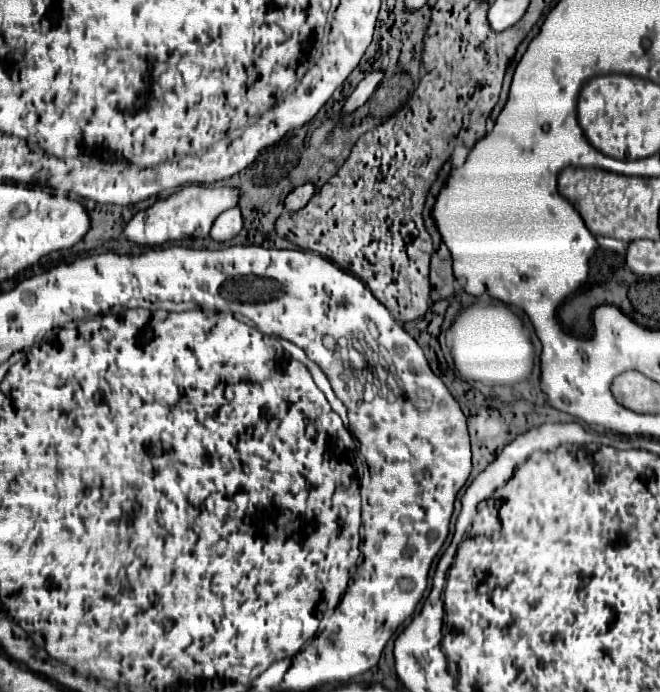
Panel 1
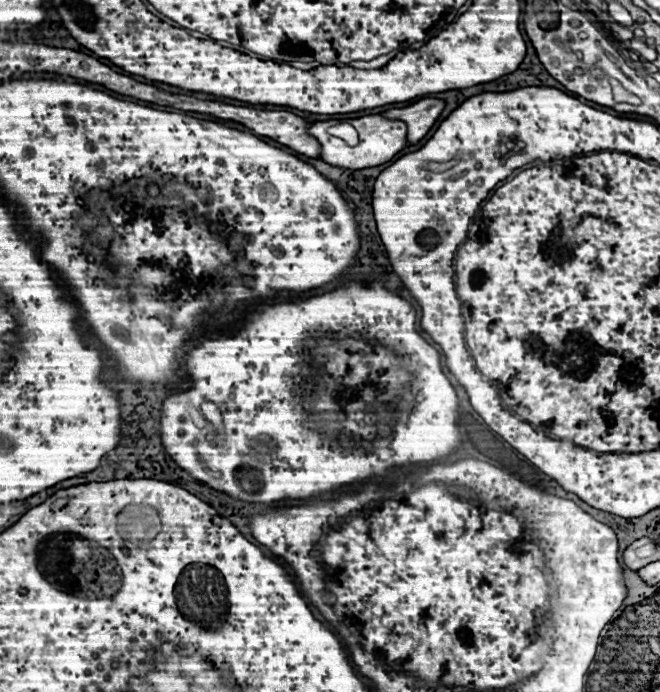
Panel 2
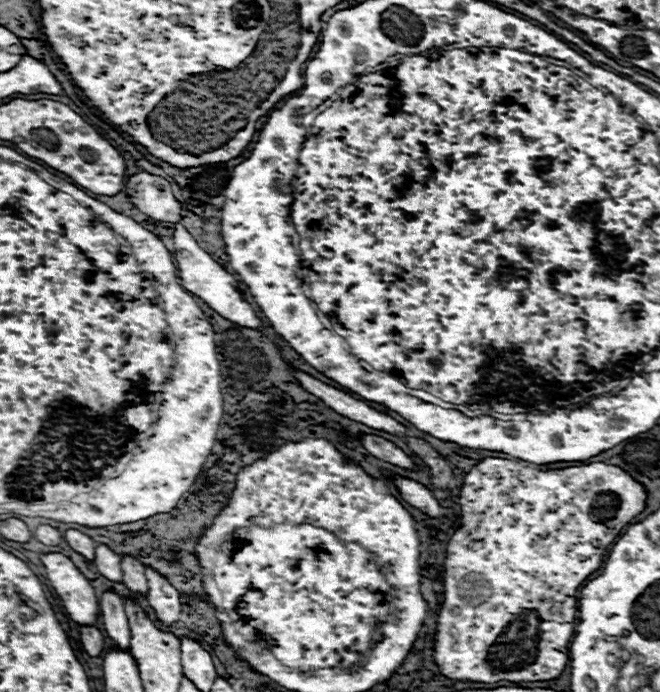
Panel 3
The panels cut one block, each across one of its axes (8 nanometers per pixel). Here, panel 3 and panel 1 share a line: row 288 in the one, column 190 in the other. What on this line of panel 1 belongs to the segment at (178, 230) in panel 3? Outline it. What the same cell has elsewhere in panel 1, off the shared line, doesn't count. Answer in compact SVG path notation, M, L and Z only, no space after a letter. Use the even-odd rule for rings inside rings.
M184 186L166 200L158 200L150 208L138 212L126 226L126 240L138 246L162 246L184 238L206 238L218 214L234 208L240 192L236 188L222 186Z

